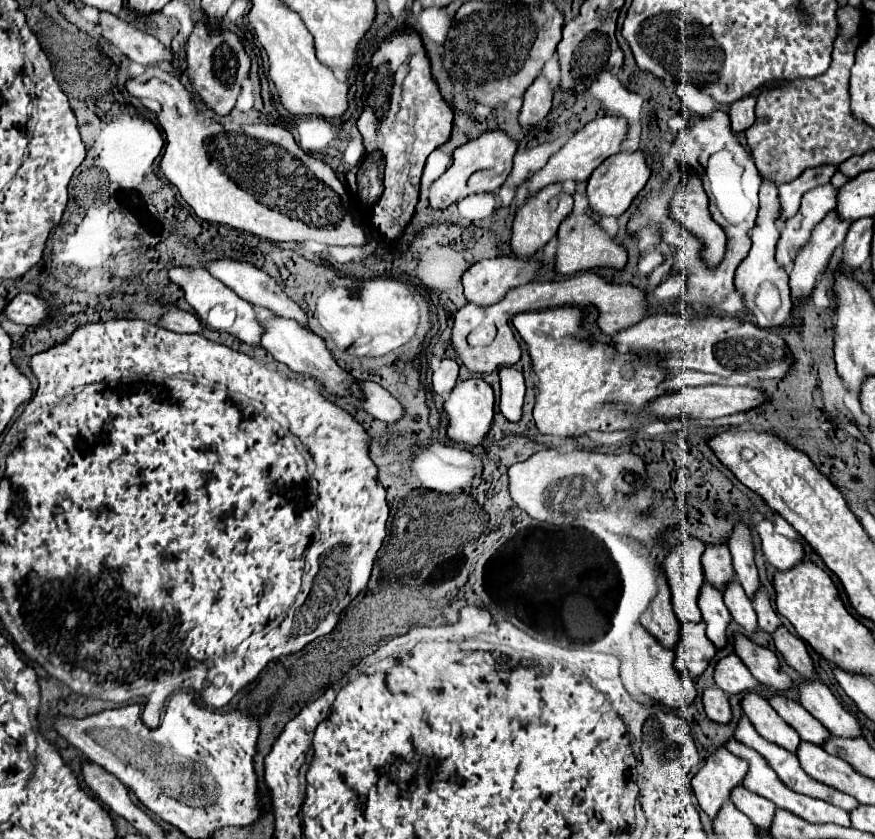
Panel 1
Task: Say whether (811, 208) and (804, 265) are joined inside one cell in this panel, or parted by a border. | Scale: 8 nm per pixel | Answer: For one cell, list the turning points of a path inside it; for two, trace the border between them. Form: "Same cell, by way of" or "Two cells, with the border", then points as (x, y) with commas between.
Two cells, with the border (799, 250), (804, 247), (808, 239), (811, 239), (812, 229), (830, 211), (835, 210)

